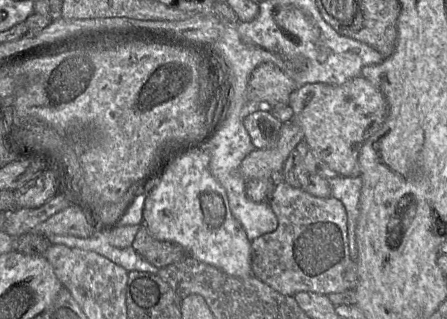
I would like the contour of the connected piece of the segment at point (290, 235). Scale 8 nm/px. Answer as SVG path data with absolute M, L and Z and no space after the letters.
M283 180L276 184L269 203L278 219L278 226L275 231L263 234L251 242L253 275L277 292L293 297L301 291L329 295L350 289L350 283L345 280L345 270L351 258L347 238L347 214L342 202L332 196L312 196Z

